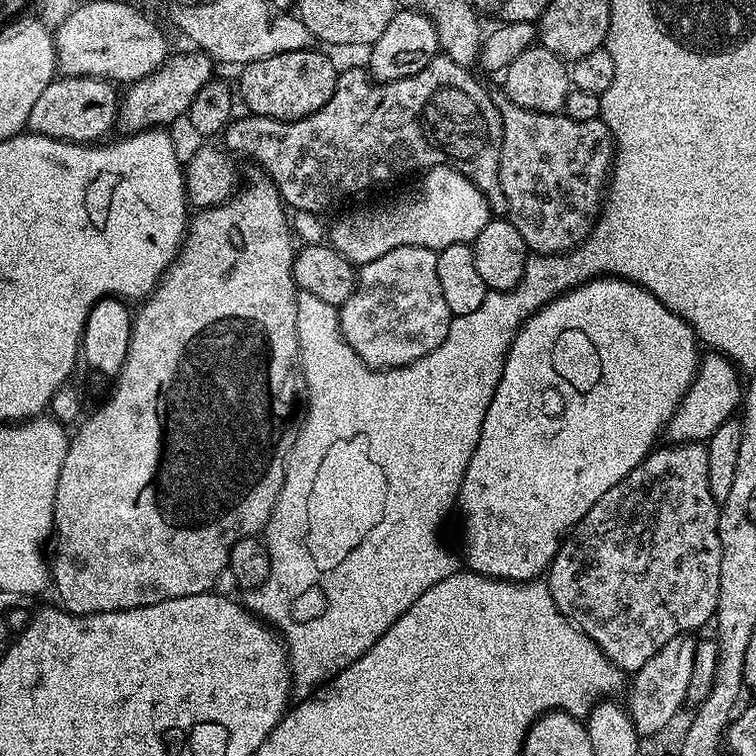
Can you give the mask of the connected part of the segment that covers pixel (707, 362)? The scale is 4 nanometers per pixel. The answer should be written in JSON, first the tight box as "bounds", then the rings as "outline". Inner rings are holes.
{"bounds":[666,355,742,444],"outline":[[[708,355],[701,359],[696,377],[692,379],[690,390],[680,399],[672,421],[666,426],[666,436],[669,436],[669,441],[677,444],[707,442],[714,434],[714,430],[718,430],[718,426],[722,426],[722,422],[733,419],[741,407],[742,376],[736,365],[727,356]]]}

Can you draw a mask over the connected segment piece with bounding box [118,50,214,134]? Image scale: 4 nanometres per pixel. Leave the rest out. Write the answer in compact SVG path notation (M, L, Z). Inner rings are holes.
M187 50L181 56L173 55L158 71L127 85L120 101L118 128L121 133L144 132L148 128L172 126L176 119L187 113L190 102L208 80L213 79L214 61L199 50Z

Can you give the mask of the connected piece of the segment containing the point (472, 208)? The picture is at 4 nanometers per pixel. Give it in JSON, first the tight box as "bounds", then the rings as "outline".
{"bounds":[330,164,490,266],"outline":[[[439,164],[423,173],[420,192],[408,192],[397,200],[348,212],[330,228],[330,246],[353,266],[374,262],[398,246],[422,246],[439,250],[455,244],[471,244],[488,225],[490,209],[482,190],[456,168]]]}

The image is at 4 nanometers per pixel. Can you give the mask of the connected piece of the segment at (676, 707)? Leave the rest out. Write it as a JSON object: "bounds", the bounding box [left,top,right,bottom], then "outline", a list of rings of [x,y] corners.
{"bounds":[626,634,697,738],"outline":[[[692,634],[670,638],[670,642],[666,642],[666,646],[662,646],[662,650],[658,650],[658,654],[654,654],[654,658],[631,677],[632,690],[628,694],[626,711],[641,738],[659,737],[670,718],[685,707],[697,643],[697,637]]]}

